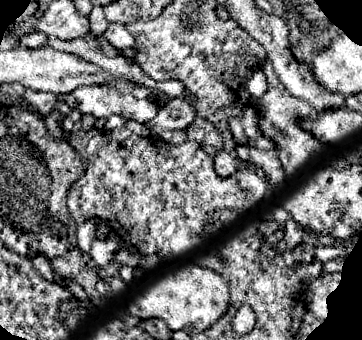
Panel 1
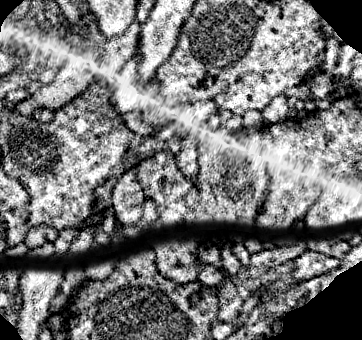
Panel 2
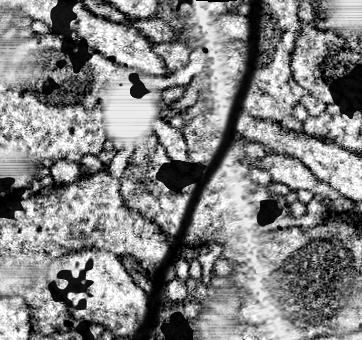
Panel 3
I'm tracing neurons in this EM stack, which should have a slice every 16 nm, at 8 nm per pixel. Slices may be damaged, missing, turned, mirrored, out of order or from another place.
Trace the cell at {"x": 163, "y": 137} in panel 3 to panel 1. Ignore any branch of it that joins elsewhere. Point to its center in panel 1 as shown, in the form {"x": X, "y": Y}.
{"x": 224, "y": 162}

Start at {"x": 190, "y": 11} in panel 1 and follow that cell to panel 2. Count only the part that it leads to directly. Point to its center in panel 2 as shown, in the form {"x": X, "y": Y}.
{"x": 62, "y": 166}

